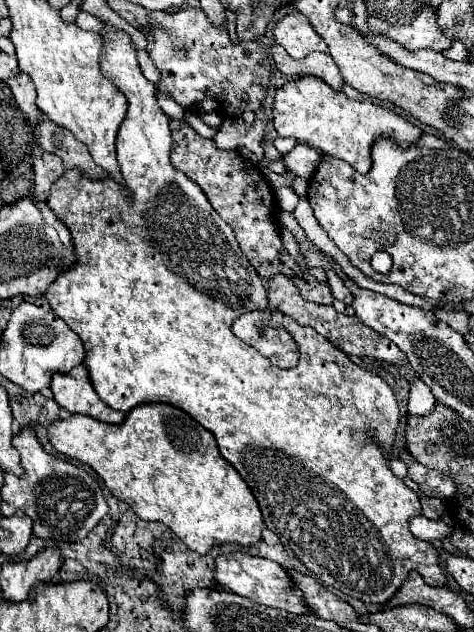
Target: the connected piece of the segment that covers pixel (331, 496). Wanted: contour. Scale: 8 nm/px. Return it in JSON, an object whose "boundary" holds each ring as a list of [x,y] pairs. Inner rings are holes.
{"boundary":[[[103,21],[101,39],[103,39],[101,71],[103,71],[103,75],[107,79],[113,81],[113,85],[129,101],[127,115],[125,115],[125,119],[123,119],[123,123],[121,123],[121,127],[117,131],[117,159],[119,159],[121,173],[125,177],[125,187],[99,185],[99,181],[87,181],[87,177],[79,177],[79,173],[75,173],[73,169],[71,169],[71,173],[65,171],[63,177],[59,177],[59,181],[55,181],[55,185],[51,187],[51,195],[47,199],[47,205],[71,231],[77,261],[75,261],[75,265],[71,265],[69,271],[59,275],[45,293],[45,297],[51,303],[51,309],[55,311],[55,315],[61,317],[81,337],[81,341],[83,341],[83,345],[87,349],[85,365],[89,369],[89,377],[93,381],[93,387],[95,387],[97,395],[111,409],[121,411],[121,413],[129,413],[135,405],[143,405],[143,403],[167,403],[167,405],[173,405],[173,407],[189,413],[199,425],[203,425],[207,431],[211,431],[215,441],[217,441],[217,447],[219,447],[221,455],[237,469],[237,473],[245,479],[245,483],[253,491],[255,499],[259,501],[263,519],[267,521],[265,523],[267,529],[271,529],[275,535],[279,535],[281,545],[291,547],[293,555],[309,571],[319,575],[319,581],[325,587],[331,587],[331,589],[337,589],[337,591],[341,591],[341,593],[345,593],[349,597],[361,599],[363,603],[383,605],[407,581],[409,571],[419,571],[419,575],[429,585],[439,585],[439,587],[447,585],[447,575],[445,575],[445,569],[439,563],[437,549],[431,543],[417,539],[409,531],[411,517],[421,515],[419,495],[415,491],[411,491],[401,479],[397,479],[391,473],[389,465],[387,465],[387,453],[389,453],[387,445],[395,445],[395,431],[397,431],[397,425],[399,425],[399,407],[397,407],[393,389],[379,375],[357,367],[343,351],[339,351],[329,339],[319,335],[315,329],[301,327],[299,323],[295,323],[291,317],[283,315],[281,311],[273,313],[273,327],[285,329],[295,339],[295,343],[299,345],[299,365],[295,369],[275,369],[259,351],[251,349],[247,343],[243,343],[241,339],[237,339],[233,335],[231,325],[233,325],[233,321],[237,317],[241,317],[243,313],[255,311],[255,309],[267,309],[267,289],[263,287],[263,281],[257,275],[257,271],[253,269],[253,265],[249,265],[247,257],[239,249],[233,229],[219,217],[219,213],[215,213],[215,209],[211,207],[211,203],[207,201],[203,191],[195,183],[191,183],[181,171],[177,171],[171,165],[169,155],[171,155],[173,139],[171,139],[169,119],[161,111],[161,107],[157,105],[157,99],[155,99],[157,87],[153,83],[149,83],[143,77],[141,69],[139,69],[135,43],[131,41],[131,37],[127,33],[123,33],[121,29],[115,29],[111,23],[105,23],[105,21]],[[129,191],[133,193],[133,203],[127,199]]]}

